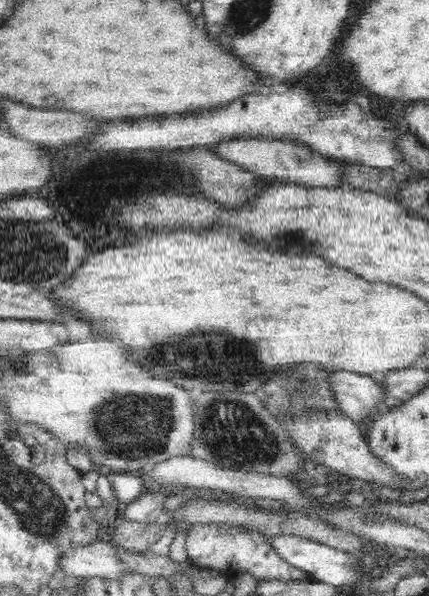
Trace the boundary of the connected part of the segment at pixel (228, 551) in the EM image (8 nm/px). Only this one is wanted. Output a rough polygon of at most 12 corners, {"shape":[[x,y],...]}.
{"shape":[[195,522],[189,562],[260,580],[312,580],[238,523]]}

